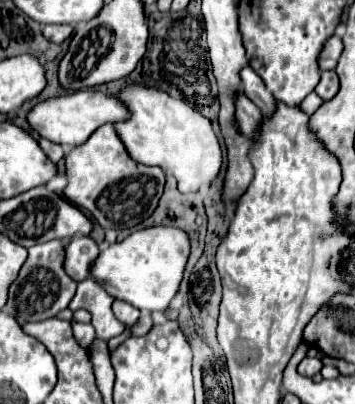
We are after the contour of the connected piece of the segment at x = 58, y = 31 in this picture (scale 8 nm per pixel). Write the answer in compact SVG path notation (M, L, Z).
M43 26L43 36L55 44L63 44L71 36L71 32L71 26Z

